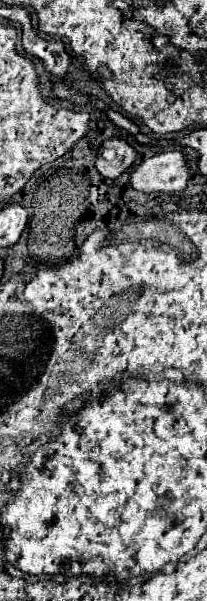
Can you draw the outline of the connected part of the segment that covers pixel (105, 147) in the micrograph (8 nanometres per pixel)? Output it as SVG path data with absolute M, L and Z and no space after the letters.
M107 139L99 145L95 167L105 179L115 179L137 159L137 151L123 139Z

